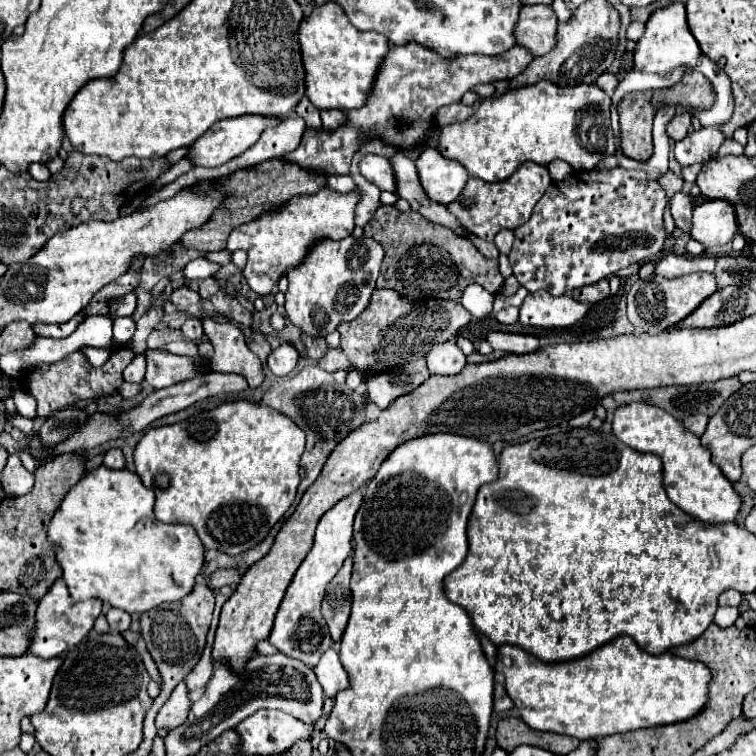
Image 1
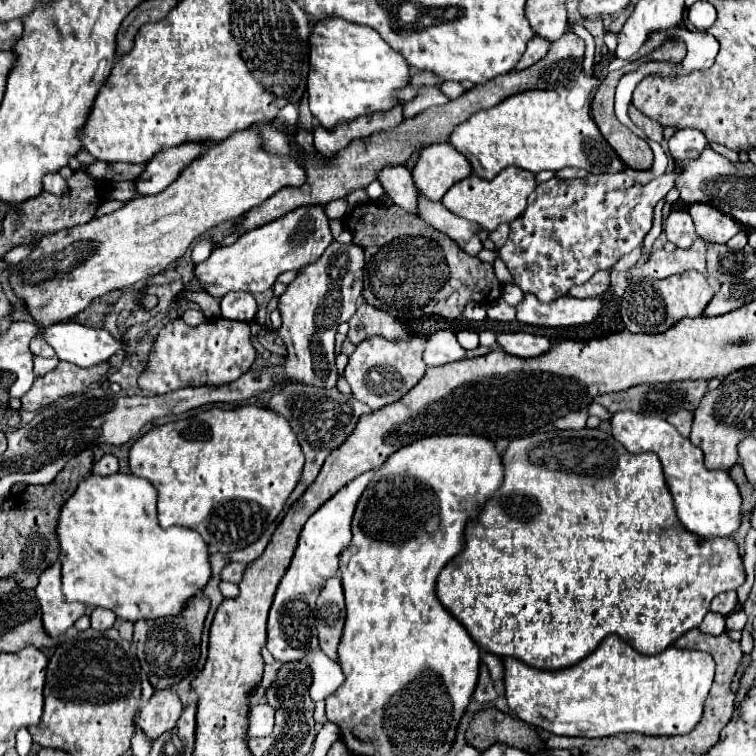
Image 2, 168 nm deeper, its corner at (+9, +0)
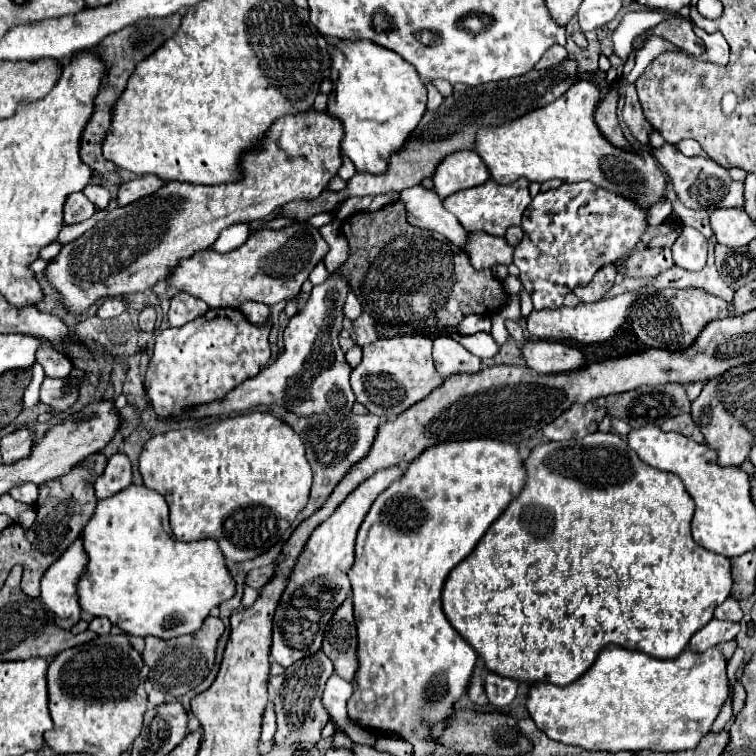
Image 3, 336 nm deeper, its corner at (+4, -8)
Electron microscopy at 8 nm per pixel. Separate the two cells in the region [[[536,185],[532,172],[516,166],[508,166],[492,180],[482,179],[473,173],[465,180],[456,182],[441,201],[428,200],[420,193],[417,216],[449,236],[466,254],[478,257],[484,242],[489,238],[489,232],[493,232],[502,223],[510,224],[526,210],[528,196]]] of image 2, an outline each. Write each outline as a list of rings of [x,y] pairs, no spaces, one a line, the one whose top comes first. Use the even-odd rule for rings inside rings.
[[[508,166],[492,180],[485,180],[470,174],[465,180],[456,182],[442,198],[442,204],[460,218],[479,224],[488,232],[493,232],[502,223],[510,224],[526,210],[527,199],[536,188],[535,175],[516,166]]]
[[[422,193],[419,194],[420,219],[424,219],[440,232],[454,240],[461,250],[473,257],[478,257],[483,250],[484,242],[489,238],[489,232],[471,222],[449,212],[442,201],[428,200]]]

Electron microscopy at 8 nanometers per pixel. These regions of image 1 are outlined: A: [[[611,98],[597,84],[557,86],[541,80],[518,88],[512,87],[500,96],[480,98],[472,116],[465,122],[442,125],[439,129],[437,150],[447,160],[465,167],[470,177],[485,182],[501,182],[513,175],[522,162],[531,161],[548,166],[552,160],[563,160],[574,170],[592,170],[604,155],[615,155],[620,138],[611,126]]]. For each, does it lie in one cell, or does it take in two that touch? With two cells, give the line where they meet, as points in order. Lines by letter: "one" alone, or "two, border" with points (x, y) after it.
A: one

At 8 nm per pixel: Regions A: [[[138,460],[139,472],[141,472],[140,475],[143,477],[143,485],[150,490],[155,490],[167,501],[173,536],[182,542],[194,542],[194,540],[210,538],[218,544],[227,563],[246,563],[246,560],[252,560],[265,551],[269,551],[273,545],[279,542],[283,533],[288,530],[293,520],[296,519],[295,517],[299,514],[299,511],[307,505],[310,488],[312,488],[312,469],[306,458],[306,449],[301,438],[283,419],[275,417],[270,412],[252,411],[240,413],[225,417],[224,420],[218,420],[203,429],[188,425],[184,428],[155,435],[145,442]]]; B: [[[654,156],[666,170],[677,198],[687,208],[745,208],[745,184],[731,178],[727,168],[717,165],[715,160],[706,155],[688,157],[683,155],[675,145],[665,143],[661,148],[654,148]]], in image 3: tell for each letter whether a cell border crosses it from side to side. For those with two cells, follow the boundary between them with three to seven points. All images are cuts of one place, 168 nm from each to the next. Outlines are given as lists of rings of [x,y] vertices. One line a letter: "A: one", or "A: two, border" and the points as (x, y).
A: one
B: one

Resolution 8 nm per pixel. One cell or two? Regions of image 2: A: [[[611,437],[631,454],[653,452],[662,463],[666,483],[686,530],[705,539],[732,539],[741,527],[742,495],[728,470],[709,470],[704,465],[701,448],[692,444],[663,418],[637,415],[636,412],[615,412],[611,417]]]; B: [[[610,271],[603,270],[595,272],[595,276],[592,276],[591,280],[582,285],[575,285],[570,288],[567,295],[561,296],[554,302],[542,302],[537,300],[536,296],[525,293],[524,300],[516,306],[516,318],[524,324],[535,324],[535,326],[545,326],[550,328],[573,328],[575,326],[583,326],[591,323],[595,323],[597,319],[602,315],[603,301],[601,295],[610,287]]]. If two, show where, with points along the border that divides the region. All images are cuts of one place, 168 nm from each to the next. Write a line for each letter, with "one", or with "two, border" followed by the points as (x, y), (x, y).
A: one
B: two, border (568, 295), (578, 298), (600, 297)

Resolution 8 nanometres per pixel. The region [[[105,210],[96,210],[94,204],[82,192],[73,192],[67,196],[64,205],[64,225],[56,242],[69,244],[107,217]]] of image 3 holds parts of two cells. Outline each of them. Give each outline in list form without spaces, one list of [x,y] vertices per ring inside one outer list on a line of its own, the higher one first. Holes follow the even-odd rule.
[[[73,192],[67,196],[64,205],[64,225],[77,225],[91,218],[96,209],[94,204],[82,192]]]
[[[96,210],[93,216],[84,222],[80,222],[77,225],[63,225],[63,228],[57,236],[56,242],[62,245],[73,242],[80,234],[85,233],[86,230],[90,230],[98,222],[106,218],[107,214],[108,212],[105,210]]]

